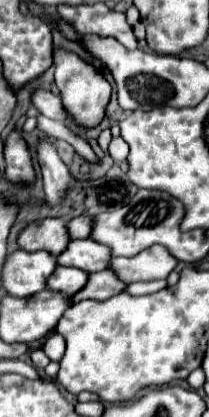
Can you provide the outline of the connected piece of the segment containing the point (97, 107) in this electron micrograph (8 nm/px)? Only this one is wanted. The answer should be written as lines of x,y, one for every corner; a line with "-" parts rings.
64,49
54,51
54,65
56,65
56,85
60,89
64,111
76,121
76,125
84,129
98,127
106,119
106,109
112,91
106,77
100,71
96,71
90,63
82,61
78,55

